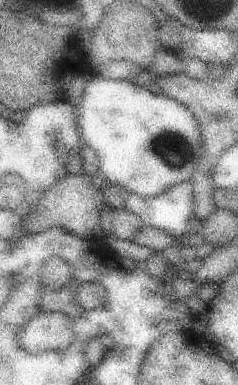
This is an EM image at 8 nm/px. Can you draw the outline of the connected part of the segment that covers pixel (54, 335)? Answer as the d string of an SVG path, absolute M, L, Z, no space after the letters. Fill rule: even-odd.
M39 313L21 337L23 349L33 355L43 351L65 351L75 341L75 329L63 313Z

